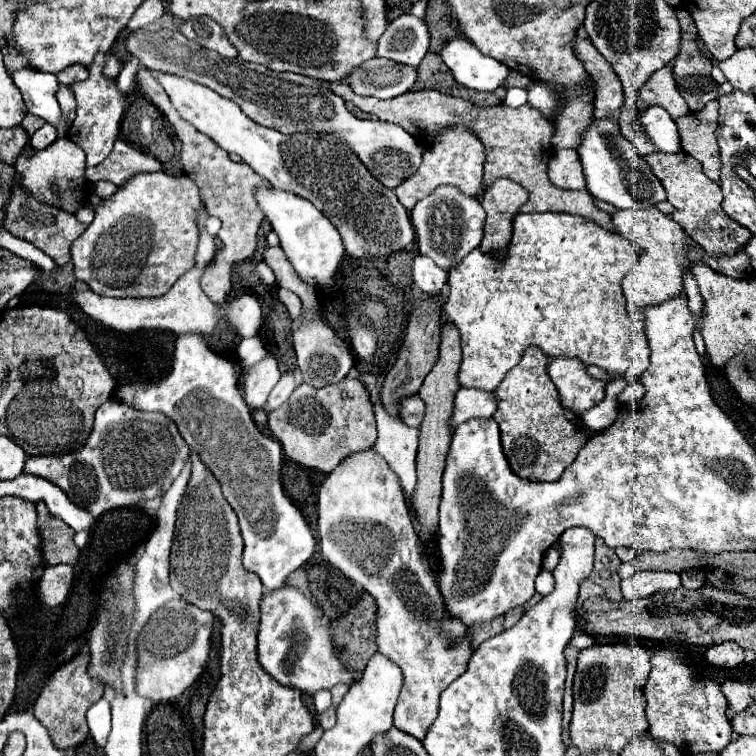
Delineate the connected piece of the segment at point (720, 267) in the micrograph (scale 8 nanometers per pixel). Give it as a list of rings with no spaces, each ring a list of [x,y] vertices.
[[[738,251],[736,255],[720,255],[720,257],[710,257],[704,253],[704,261],[712,269],[716,269],[728,277],[734,277],[734,279],[742,279],[750,271],[750,259],[744,251]]]

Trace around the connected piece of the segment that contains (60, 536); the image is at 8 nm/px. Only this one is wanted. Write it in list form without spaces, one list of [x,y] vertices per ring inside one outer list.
[[[36,503],[38,509],[38,527],[42,535],[42,557],[46,565],[74,565],[78,561],[78,547],[74,545],[72,537],[74,531],[62,519],[56,519],[46,503]]]

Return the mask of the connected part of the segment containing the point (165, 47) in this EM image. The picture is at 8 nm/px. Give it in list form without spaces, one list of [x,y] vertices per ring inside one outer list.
[[[160,29],[156,33],[136,31],[126,39],[126,49],[140,59],[148,69],[168,71],[174,75],[184,75],[196,83],[204,83],[218,95],[232,99],[244,115],[264,127],[272,127],[282,133],[300,131],[330,131],[336,137],[344,137],[368,171],[390,189],[396,189],[404,179],[412,177],[422,163],[424,147],[400,125],[374,119],[358,119],[344,107],[344,99],[330,93],[330,89],[318,79],[296,75],[296,73],[276,73],[268,67],[256,63],[244,63],[238,59],[224,59],[216,51],[200,47],[190,41],[180,31]]]

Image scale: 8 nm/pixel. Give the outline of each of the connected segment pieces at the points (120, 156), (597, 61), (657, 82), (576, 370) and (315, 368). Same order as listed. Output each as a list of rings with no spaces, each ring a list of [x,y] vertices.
[[[118,139],[112,153],[108,155],[108,159],[104,163],[86,169],[86,179],[92,183],[104,179],[104,181],[112,181],[116,185],[124,185],[134,175],[158,173],[158,171],[162,171],[162,163],[156,157]]]
[[[576,39],[574,41],[574,51],[578,59],[582,61],[588,77],[596,83],[596,99],[594,107],[600,113],[616,115],[624,107],[624,89],[618,79],[618,75],[612,71],[612,67],[606,63],[606,59],[592,47],[588,39]]]
[[[662,67],[660,71],[656,71],[644,83],[644,87],[640,89],[638,109],[644,111],[644,109],[648,109],[652,105],[658,105],[658,107],[666,109],[672,119],[678,119],[678,117],[684,117],[684,115],[690,113],[684,97],[676,89],[670,67]]]
[[[550,359],[548,375],[560,393],[562,407],[578,419],[580,431],[592,439],[594,431],[584,423],[582,413],[604,399],[606,381],[586,375],[584,365],[578,359]]]
[[[298,277],[296,283],[298,285],[296,285],[294,293],[302,299],[302,321],[300,321],[298,329],[292,333],[292,345],[294,345],[296,357],[298,357],[298,369],[302,371],[304,377],[308,377],[308,381],[314,387],[322,387],[322,385],[328,385],[328,383],[338,383],[352,369],[354,357],[350,355],[348,347],[338,341],[332,327],[328,327],[324,323],[324,319],[316,317],[316,291],[314,291],[314,287],[306,285],[300,277]]]

